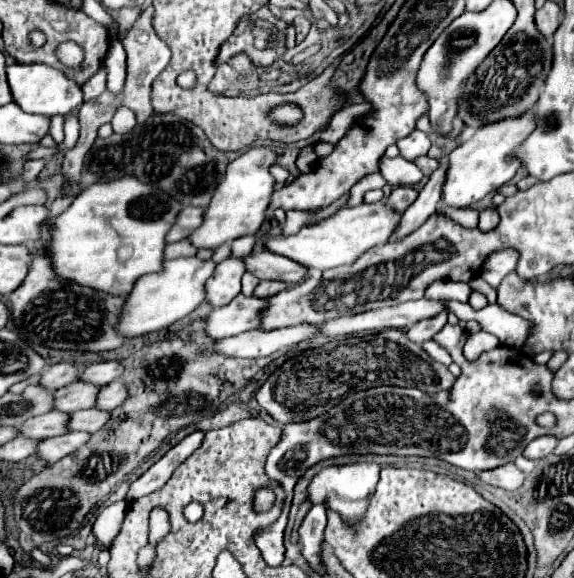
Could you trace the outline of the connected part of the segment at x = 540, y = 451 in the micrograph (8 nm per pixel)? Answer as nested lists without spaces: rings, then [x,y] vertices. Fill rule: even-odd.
[[[539,436],[535,438],[523,452],[523,456],[531,458],[531,460],[539,460],[539,458],[545,458],[547,454],[551,454],[557,446],[557,438],[555,436]]]

